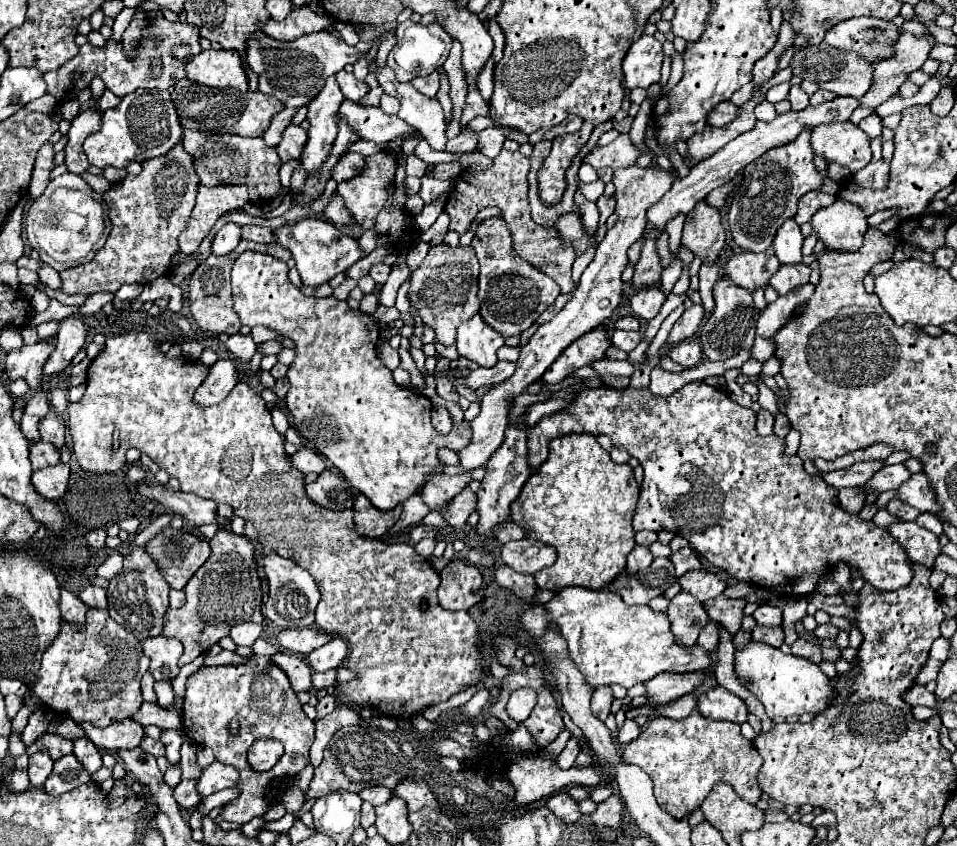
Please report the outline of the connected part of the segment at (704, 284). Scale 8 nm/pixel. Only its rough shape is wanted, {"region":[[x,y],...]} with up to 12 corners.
{"region":[[717,267],[699,269],[699,293],[705,311],[713,311],[713,285]]}

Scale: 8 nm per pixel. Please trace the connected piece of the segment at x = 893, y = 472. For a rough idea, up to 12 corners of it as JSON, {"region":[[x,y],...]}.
{"region":[[903,463],[881,467],[861,489],[875,495],[897,489],[911,473]]}

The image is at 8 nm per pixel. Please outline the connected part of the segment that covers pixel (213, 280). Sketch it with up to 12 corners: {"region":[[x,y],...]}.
{"region":[[241,241],[189,277],[189,309],[203,331],[235,335],[231,265],[243,251],[287,261],[277,243]]}

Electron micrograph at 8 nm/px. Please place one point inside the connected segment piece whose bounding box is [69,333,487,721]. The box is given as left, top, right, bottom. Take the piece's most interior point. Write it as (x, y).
(406, 657)

